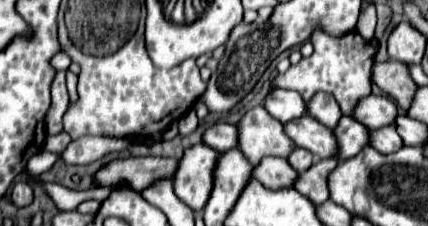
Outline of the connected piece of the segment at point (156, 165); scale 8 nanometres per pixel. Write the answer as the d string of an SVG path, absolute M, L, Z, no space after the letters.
M128 157L116 159L96 173L98 185L126 183L136 191L148 189L158 179L174 179L178 171L178 159L164 157Z

